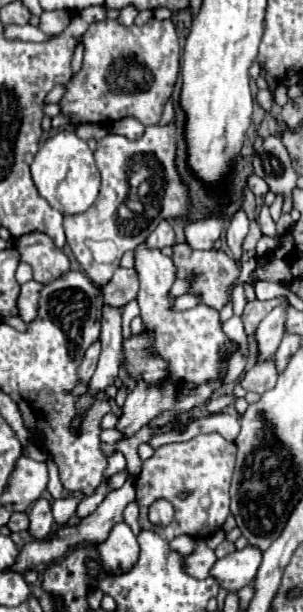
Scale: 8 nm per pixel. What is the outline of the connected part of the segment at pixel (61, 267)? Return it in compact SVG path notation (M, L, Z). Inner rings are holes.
M44 233L22 235L18 249L22 253L22 261L26 261L34 269L34 279L38 283L56 281L72 269L68 255L58 249L54 241Z

